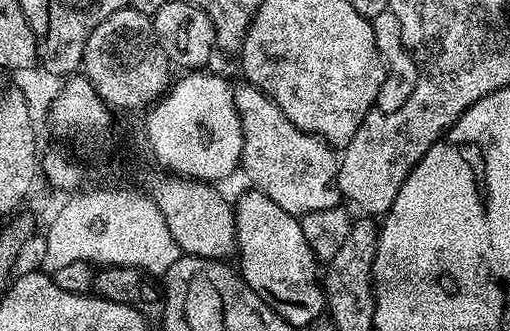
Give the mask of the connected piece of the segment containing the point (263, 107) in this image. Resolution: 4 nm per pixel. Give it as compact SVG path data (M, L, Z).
M235 83L233 90L234 105L242 127L240 168L241 171L246 171L247 178L254 183L251 185L268 198L272 198L272 202L276 202L280 210L288 210L288 214L299 218L308 215L312 210L339 207L340 193L336 187L339 157L335 149L321 136L316 136L312 132L301 132L295 124L288 122L284 110L280 110L280 106L276 106L276 102L272 102L272 98L268 98L268 94L264 94L254 84Z

